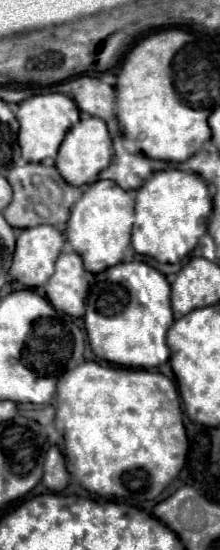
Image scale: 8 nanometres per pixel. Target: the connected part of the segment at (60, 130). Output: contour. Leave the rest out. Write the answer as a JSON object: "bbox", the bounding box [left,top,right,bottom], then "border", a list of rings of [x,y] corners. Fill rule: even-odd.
{"bbox":[16,93,80,163],"border":[[[48,93],[48,95],[34,95],[18,105],[16,119],[20,123],[18,131],[18,145],[22,151],[22,157],[32,163],[40,163],[46,157],[56,157],[60,143],[64,141],[66,131],[78,123],[80,111],[76,109],[76,103],[64,95],[64,93]]]}

